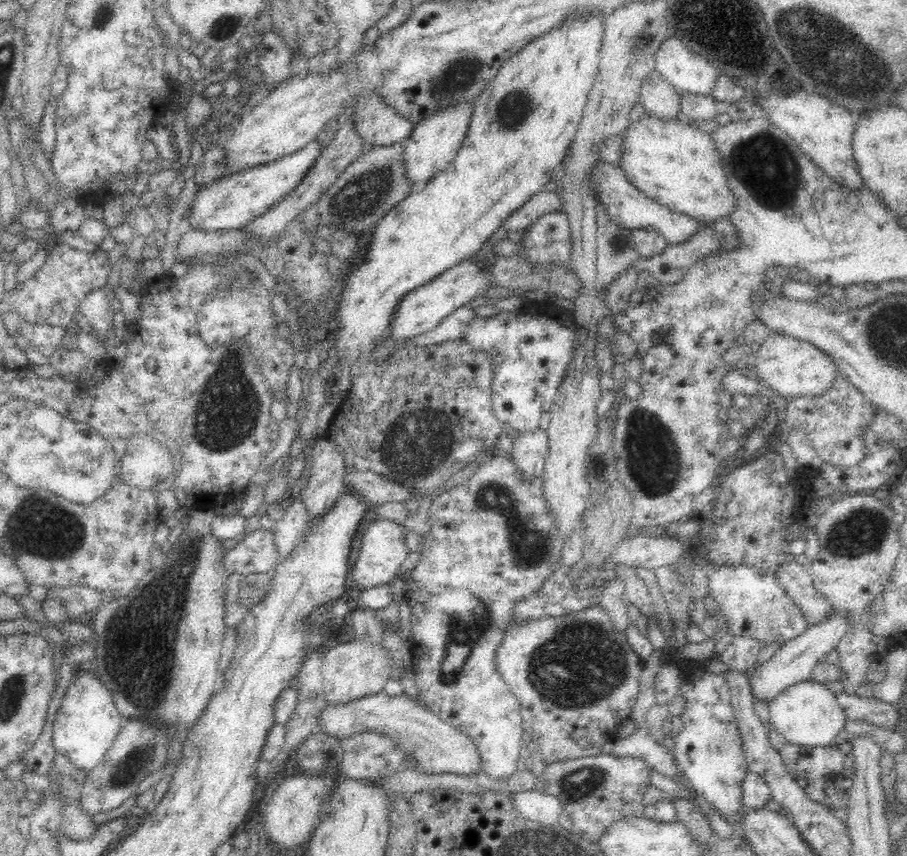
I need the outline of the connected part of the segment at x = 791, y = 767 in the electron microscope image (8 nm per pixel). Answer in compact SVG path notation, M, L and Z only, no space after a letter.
M842 729L826 746L798 746L790 741L784 741L779 748L779 755L786 771L804 789L810 800L826 805L831 810L844 809L848 804L855 776L852 740L854 735Z

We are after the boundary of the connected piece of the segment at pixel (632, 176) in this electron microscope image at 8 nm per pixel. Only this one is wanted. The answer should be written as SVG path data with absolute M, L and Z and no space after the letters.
M644 114L644 117L628 123L626 132L622 132L621 157L614 163L622 169L624 176L642 194L656 201L662 206L673 209L676 212L688 215L698 220L703 226L708 226L713 220L727 218L729 212L735 207L735 198L729 189L723 163L710 134L698 129L697 125L691 125L683 118L666 118L657 115Z

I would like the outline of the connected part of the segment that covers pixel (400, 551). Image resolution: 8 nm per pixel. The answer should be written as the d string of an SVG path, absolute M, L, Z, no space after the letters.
M388 519L372 520L364 534L360 536L360 548L358 548L358 558L354 560L352 568L352 580L360 586L359 590L386 584L399 574L399 568L412 551L404 543L404 526Z

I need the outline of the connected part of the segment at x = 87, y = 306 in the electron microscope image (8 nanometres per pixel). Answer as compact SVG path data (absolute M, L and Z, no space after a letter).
M103 288L90 290L78 303L79 313L88 320L92 327L92 335L101 344L103 344L107 330L112 328L112 314L115 310L112 310L110 305L111 301Z

